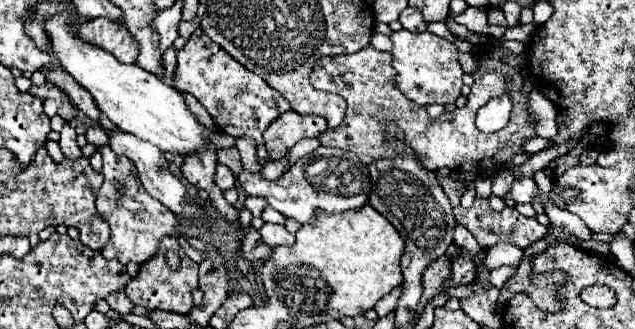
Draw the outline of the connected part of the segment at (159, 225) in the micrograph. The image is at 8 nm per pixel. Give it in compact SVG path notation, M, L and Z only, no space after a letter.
M102 146L100 154L104 158L104 166L102 166L104 184L98 190L96 208L98 208L98 214L108 222L110 232L112 232L108 244L100 250L102 256L106 260L120 260L122 264L128 264L128 262L144 264L156 256L160 240L166 236L172 236L180 242L180 248L186 252L186 256L190 260L200 262L202 254L196 252L188 244L188 236L184 232L180 232L178 218L168 208L164 208L158 200L150 198L144 192L144 186L140 184L140 178L136 176L136 166L128 158L112 152L110 146Z

